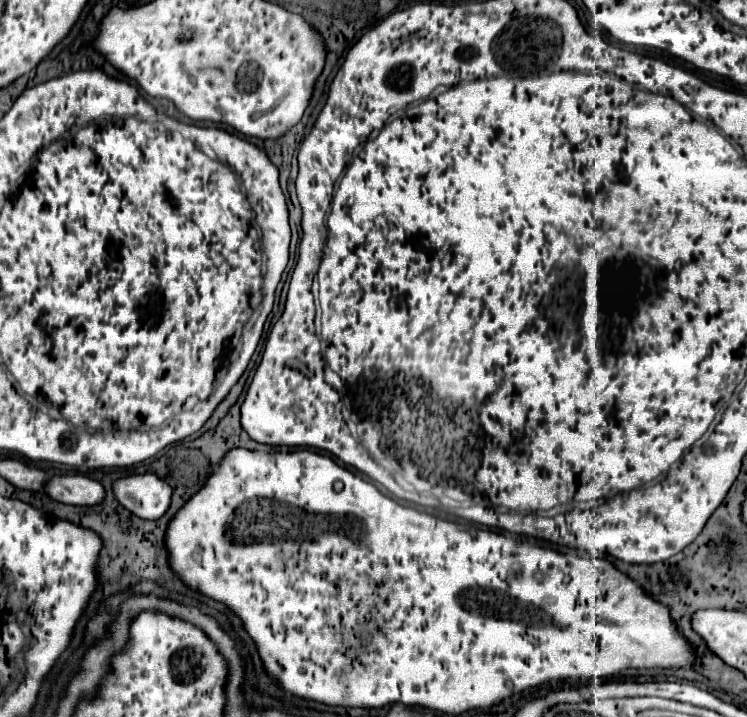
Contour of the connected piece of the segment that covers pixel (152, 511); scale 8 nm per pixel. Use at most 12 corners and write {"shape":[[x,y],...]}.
{"shape":[[156,474],[114,480],[114,498],[132,514],[158,520],[170,488]]}

